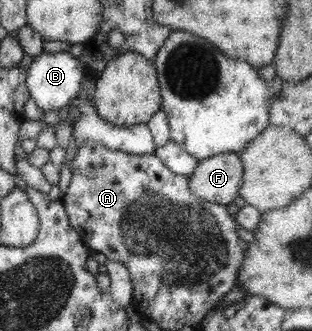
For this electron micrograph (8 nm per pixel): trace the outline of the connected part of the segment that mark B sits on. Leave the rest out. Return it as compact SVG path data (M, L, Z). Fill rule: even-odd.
M44 52L37 55L26 72L26 88L28 88L30 98L34 99L36 105L44 112L62 109L64 105L68 105L70 101L82 94L84 66L79 58L72 56L70 52Z

